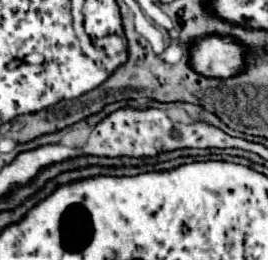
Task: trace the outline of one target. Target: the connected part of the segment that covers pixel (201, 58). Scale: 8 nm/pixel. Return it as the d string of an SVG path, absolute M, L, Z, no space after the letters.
M220 36L202 38L200 42L192 44L190 52L192 52L190 66L202 76L228 78L238 74L244 64L242 58L244 48L230 38L220 38Z

